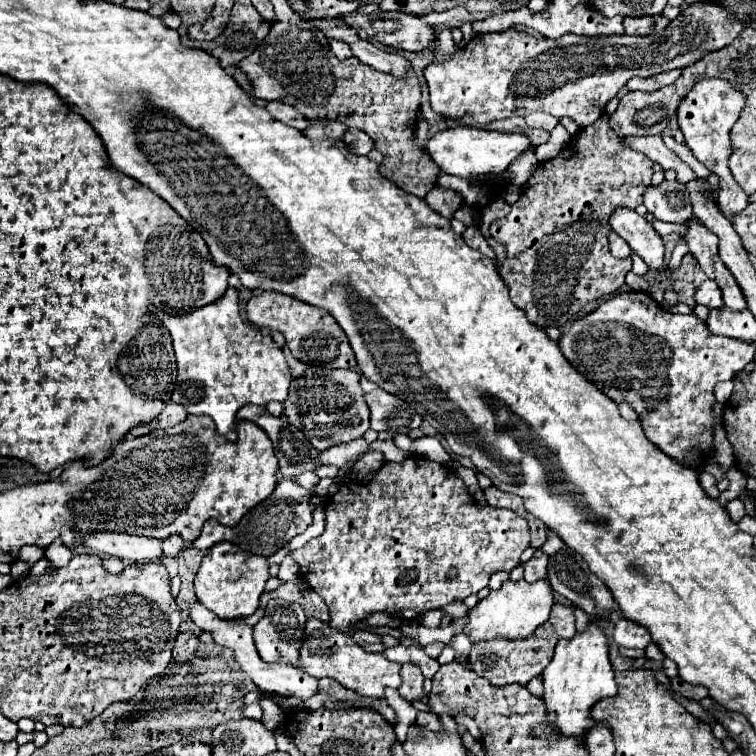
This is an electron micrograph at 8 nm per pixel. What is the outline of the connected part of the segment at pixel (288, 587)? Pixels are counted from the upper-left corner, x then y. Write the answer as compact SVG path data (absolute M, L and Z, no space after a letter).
M291 581L283 583L283 586L281 586L279 590L274 590L272 592L263 592L260 597L260 606L257 609L257 612L255 612L255 614L251 614L251 616L247 616L247 618L245 618L245 624L253 626L253 624L255 624L255 622L257 622L261 616L264 616L267 600L270 600L271 598L281 598L287 601L297 601L301 597L302 592L299 589L298 583Z

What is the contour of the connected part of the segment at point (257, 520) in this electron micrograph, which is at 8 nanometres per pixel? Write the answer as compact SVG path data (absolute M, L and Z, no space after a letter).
M283 478L283 480L279 480L279 484L273 490L273 494L269 498L265 498L261 504L257 504L251 512L247 512L239 520L237 526L233 526L233 528L221 526L213 518L209 522L205 522L205 526L201 530L201 536L193 542L193 548L197 548L197 550L209 550L213 544L227 540L227 542L237 544L245 552L259 554L259 556L271 556L279 548L283 548L293 536L301 534L311 524L309 496L311 496L309 490L301 488L297 482L293 482L289 478Z

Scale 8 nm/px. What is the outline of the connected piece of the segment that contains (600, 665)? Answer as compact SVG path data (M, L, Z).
M589 620L583 632L575 632L575 636L569 640L559 638L555 656L541 676L545 684L543 700L547 706L547 724L537 726L537 730L581 738L581 734L595 724L595 720L589 716L591 706L601 698L617 694L617 684L613 680L613 668L609 660L609 642L605 632L599 628L599 622Z

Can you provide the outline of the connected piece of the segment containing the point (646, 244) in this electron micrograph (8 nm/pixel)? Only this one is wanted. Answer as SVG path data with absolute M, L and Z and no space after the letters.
M617 206L609 218L609 224L649 268L663 268L663 240L643 216L635 210Z

